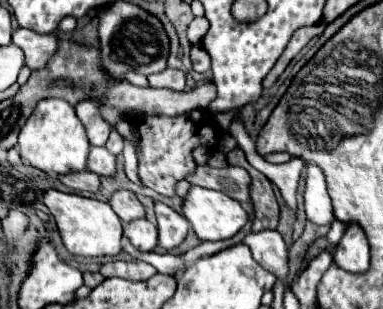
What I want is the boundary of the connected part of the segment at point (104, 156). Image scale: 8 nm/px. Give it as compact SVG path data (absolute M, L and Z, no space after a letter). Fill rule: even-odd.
M92 148L88 156L88 170L98 176L114 176L116 158L106 148Z

